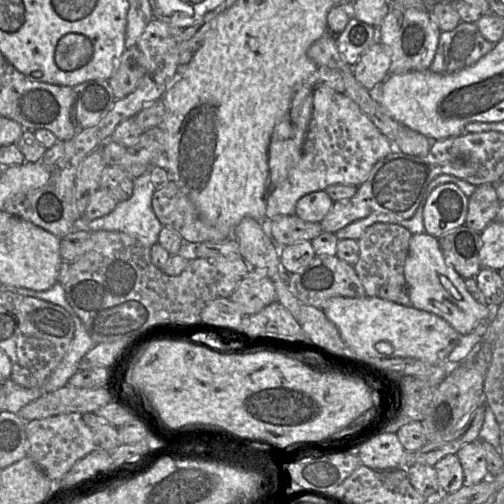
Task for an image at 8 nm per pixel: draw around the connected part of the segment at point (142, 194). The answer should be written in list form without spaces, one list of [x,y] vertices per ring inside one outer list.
[[[150,170],[133,180],[133,193],[123,202],[118,202],[108,215],[86,223],[90,232],[122,232],[136,238],[146,247],[157,243],[163,227],[152,209],[152,196],[155,192]]]

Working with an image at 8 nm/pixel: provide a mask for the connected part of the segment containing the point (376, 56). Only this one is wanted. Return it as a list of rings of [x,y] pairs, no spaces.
[[[374,42],[353,66],[356,81],[366,90],[377,87],[389,75],[391,58],[388,50],[379,42]]]

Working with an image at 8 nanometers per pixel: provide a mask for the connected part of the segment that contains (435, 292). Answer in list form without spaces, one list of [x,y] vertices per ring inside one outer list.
[[[427,233],[412,234],[404,265],[404,277],[411,306],[446,320],[461,336],[473,332],[476,324],[493,314],[493,308],[474,300],[463,279],[444,259],[438,238]]]

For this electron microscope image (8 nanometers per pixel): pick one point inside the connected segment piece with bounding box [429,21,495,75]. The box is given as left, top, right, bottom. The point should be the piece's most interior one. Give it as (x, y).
(463, 46)

